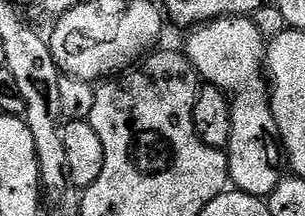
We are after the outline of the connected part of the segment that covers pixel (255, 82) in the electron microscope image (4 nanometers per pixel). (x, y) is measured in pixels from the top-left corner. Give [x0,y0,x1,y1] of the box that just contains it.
[184,16,284,199]

